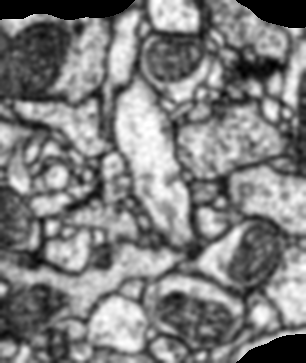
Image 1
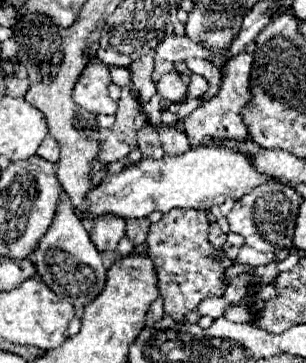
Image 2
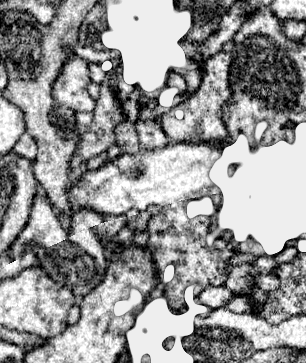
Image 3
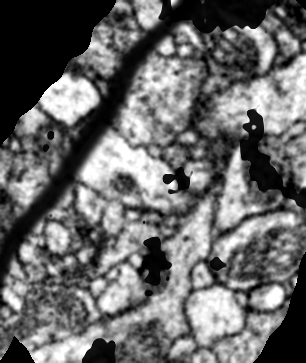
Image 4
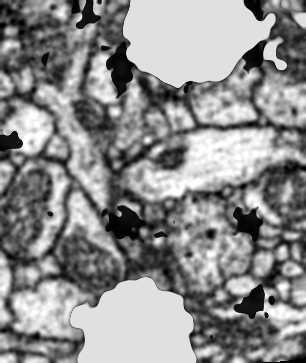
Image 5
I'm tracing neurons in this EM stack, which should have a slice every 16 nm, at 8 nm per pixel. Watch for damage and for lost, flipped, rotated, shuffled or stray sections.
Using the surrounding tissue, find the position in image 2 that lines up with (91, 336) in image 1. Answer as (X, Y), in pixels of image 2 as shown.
(7, 101)

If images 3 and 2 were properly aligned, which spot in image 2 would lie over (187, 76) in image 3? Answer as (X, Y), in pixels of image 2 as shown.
(209, 79)

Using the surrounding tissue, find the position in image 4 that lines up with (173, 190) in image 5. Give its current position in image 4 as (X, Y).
(142, 158)

